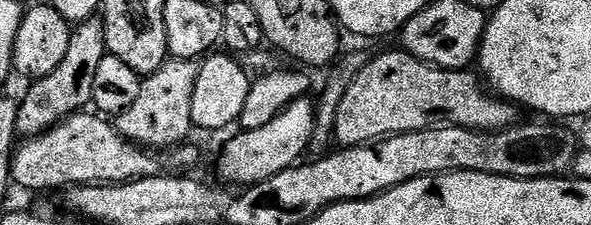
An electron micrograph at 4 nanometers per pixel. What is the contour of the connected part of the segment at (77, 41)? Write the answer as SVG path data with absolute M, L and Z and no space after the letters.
M102 18L87 19L78 24L71 32L69 49L65 53L65 61L49 73L49 77L36 79L24 93L23 99L18 100L17 132L20 136L30 137L45 133L51 127L71 115L80 114L83 106L88 106L93 97L93 81L97 77L97 69L101 61L108 55L107 42L103 32Z

